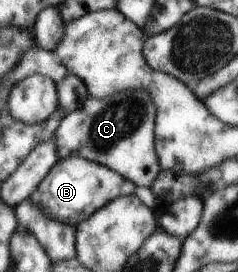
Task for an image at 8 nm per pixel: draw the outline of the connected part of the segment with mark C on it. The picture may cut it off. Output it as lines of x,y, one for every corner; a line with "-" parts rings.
122,90
106,98
87,99
66,115
55,130
58,159
75,155
111,168
131,180
136,188
151,189
160,175
155,154
155,104
144,90

